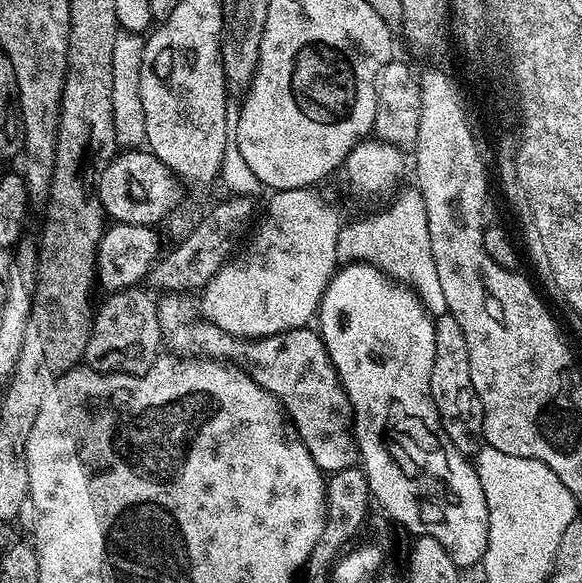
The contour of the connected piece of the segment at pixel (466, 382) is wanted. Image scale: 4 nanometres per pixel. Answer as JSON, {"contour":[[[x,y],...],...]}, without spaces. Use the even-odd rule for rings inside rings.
{"contour":[[[449,313],[439,314],[434,327],[435,357],[431,371],[433,401],[450,442],[459,452],[472,455],[482,447],[483,403],[472,383],[467,340],[455,317]]]}

